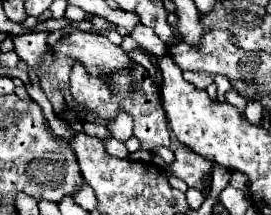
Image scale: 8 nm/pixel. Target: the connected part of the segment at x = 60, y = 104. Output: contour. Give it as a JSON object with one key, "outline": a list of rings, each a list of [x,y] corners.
{"outline":[[[74,29],[66,35],[62,35],[52,47],[48,47],[48,51],[44,53],[42,61],[38,63],[40,67],[40,87],[46,93],[46,97],[52,103],[54,113],[66,121],[66,123],[84,123],[84,107],[78,105],[74,101],[74,97],[70,95],[70,69],[72,65],[80,61],[80,65],[86,69],[86,73],[90,73],[92,77],[100,77],[100,79],[110,79],[114,73],[122,71],[122,69],[130,69],[134,65],[134,61],[128,57],[128,53],[120,47],[114,45],[112,41],[108,41],[108,37],[104,35],[96,35],[96,33],[86,33],[80,29]]]}

